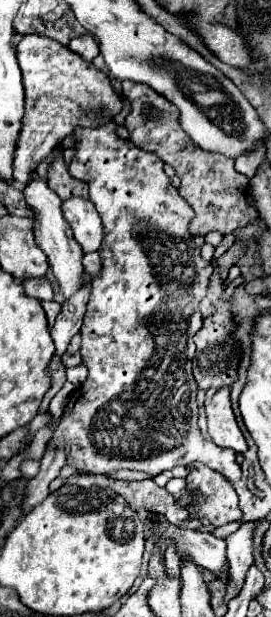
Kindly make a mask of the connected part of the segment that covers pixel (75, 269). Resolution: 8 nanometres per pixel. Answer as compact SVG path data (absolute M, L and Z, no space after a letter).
M33 173L33 179L29 181L29 185L23 189L25 197L27 197L27 203L31 203L31 207L37 211L37 217L35 217L35 237L41 245L41 249L45 251L45 255L49 257L49 263L51 263L51 271L55 275L55 283L57 283L57 289L59 293L69 299L73 297L81 285L83 285L83 273L85 273L85 267L83 267L83 249L81 245L75 241L73 233L71 233L71 227L67 225L67 221L63 219L63 213L61 213L61 199L57 193L51 193L47 181L39 179L37 173Z

